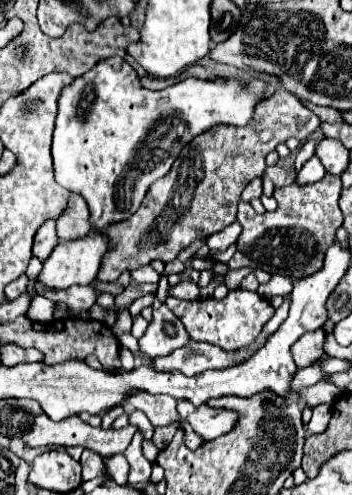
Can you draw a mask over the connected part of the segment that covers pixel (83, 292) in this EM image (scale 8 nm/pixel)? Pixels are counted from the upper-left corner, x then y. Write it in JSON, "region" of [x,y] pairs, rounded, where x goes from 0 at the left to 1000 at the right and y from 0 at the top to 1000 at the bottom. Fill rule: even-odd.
{"region":[[[216,576],[205,584],[176,584],[170,592],[125,592],[142,608],[182,608],[205,632],[239,632],[273,612],[273,588],[261,576]]]}

